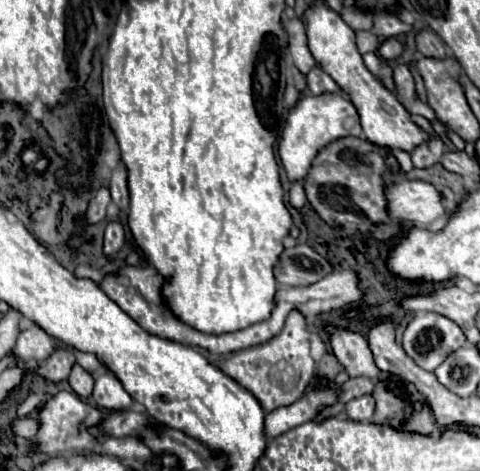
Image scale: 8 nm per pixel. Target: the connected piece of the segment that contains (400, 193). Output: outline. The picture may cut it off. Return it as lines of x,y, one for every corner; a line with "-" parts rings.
401,180
387,186
389,214
401,220
409,220
415,226
429,226
437,216
447,210
437,186
425,180

